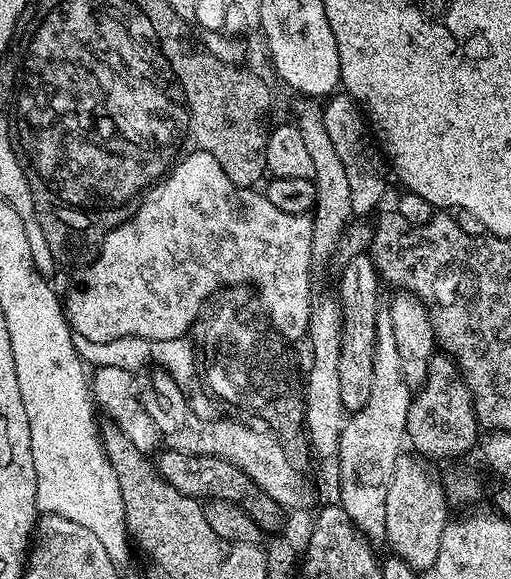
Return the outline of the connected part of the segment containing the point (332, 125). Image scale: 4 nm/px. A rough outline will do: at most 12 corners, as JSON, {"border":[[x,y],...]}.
{"border":[[353,98],[321,109],[347,168],[351,208],[367,212],[387,189],[384,154]]}

